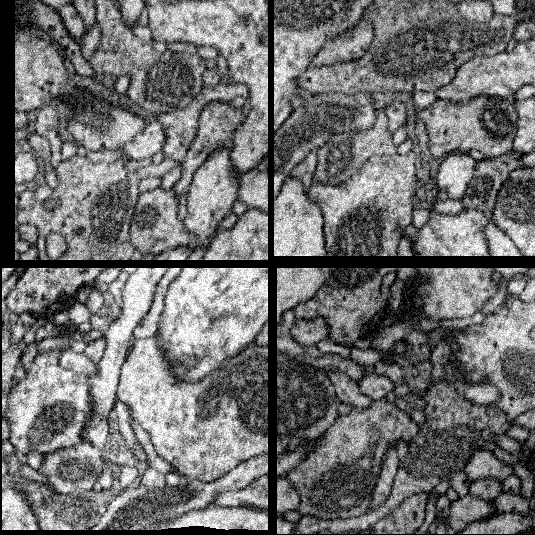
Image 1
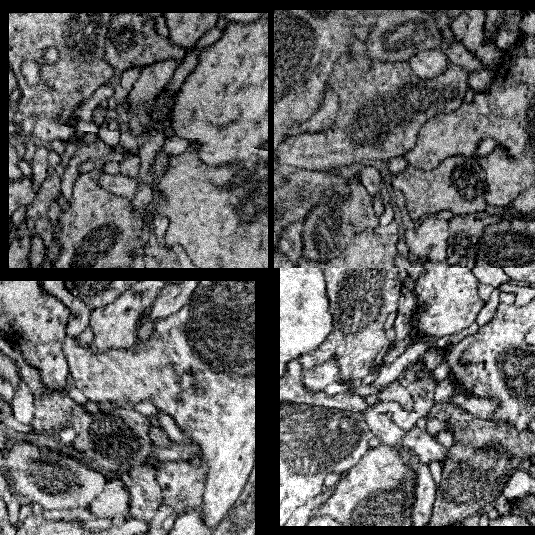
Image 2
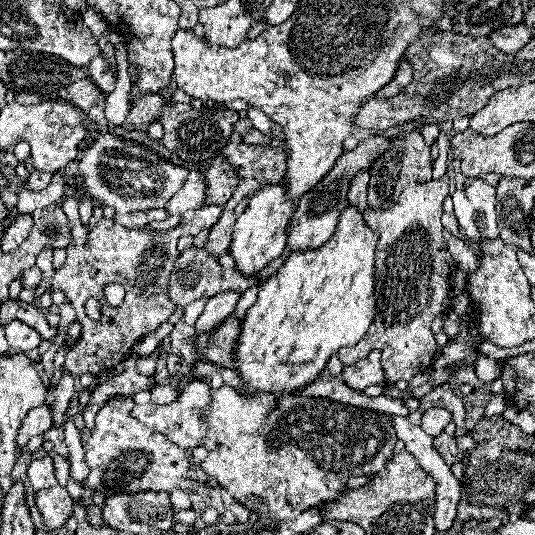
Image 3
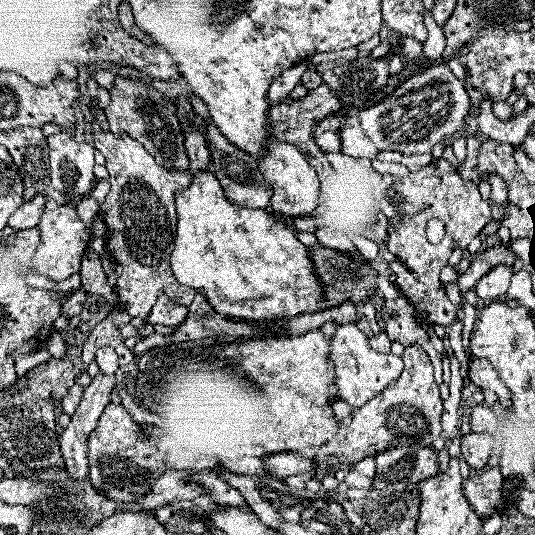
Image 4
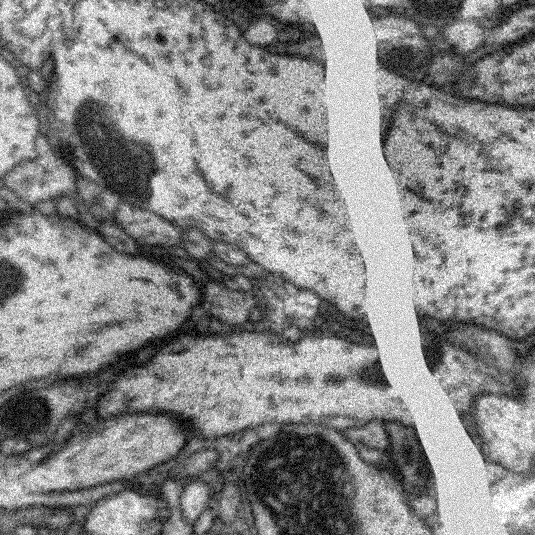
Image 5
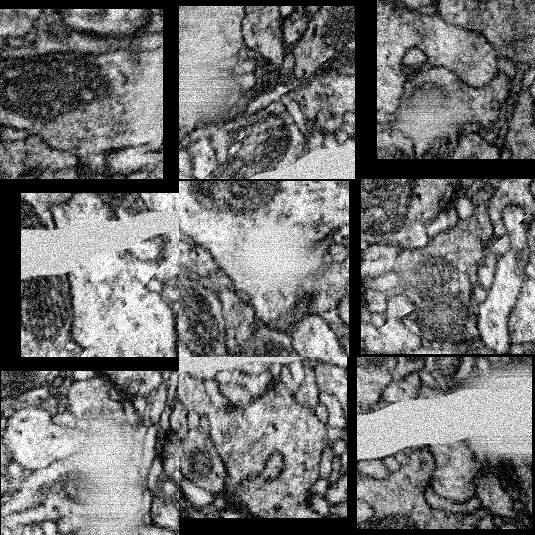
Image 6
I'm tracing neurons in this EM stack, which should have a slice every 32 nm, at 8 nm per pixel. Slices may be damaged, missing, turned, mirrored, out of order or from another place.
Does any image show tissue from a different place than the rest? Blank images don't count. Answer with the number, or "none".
5

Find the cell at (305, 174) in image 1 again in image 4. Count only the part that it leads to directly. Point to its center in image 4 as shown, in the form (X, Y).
(198, 155)

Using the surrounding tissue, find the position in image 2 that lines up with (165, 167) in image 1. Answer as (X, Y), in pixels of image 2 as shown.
(130, 528)

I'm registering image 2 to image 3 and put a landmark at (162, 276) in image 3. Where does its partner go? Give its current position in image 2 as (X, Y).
(95, 40)

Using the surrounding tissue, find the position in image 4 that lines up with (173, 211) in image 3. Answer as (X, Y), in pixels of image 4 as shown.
(375, 154)

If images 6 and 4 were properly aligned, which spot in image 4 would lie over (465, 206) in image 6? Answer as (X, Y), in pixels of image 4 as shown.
(60, 346)

